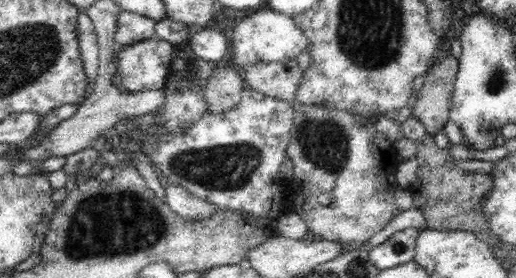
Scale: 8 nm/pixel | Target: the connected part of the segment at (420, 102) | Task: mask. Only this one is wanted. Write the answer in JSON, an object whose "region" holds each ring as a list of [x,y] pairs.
{"region":[[[447,54],[439,63],[430,66],[429,71],[424,76],[422,88],[416,89],[411,116],[416,117],[425,126],[428,135],[442,130],[449,119],[449,100],[452,98],[458,69],[459,60],[451,54]]]}

